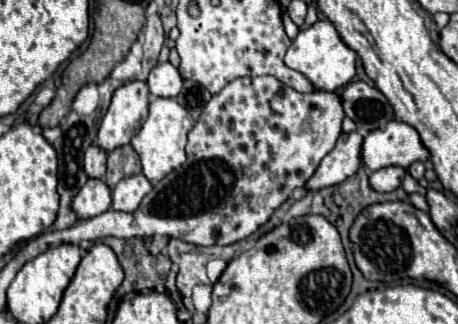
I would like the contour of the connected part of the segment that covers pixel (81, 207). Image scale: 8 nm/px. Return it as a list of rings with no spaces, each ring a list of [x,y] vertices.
[[[88,180],[72,200],[72,210],[80,220],[94,218],[106,212],[112,204],[110,188],[102,180]]]

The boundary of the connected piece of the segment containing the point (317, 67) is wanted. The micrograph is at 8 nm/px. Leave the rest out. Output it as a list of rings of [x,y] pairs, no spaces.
[[[318,20],[308,30],[298,32],[298,36],[292,40],[292,46],[288,48],[284,56],[284,64],[302,76],[308,78],[308,82],[322,92],[338,92],[344,88],[356,74],[356,52],[350,50],[342,38],[338,36],[336,28],[328,20]]]

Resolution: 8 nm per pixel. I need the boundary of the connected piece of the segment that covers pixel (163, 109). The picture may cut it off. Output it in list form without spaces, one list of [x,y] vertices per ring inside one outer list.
[[[154,98],[150,102],[150,114],[138,134],[132,138],[132,148],[138,152],[142,162],[142,174],[150,182],[158,182],[176,170],[186,160],[186,136],[194,126],[194,118],[172,98]]]

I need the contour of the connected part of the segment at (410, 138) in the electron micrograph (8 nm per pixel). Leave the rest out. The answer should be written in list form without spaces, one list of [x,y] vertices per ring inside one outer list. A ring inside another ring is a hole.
[[[390,122],[384,130],[374,130],[364,138],[362,162],[370,170],[388,166],[408,168],[412,162],[428,162],[430,152],[422,144],[416,128],[406,122]]]

